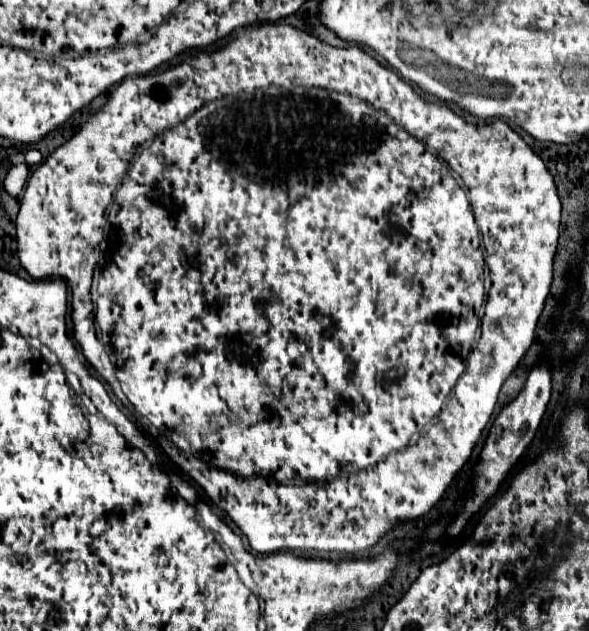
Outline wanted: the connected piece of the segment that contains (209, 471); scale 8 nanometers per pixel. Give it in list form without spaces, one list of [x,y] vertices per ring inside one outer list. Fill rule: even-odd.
[[[279,21],[279,22],[275,22],[275,23],[261,23],[261,24],[257,24],[257,25],[252,25],[252,26],[251,26],[251,27],[247,27],[247,29],[239,29],[239,31],[237,31],[237,39],[235,39],[235,43],[233,43],[233,41],[231,41],[231,43],[227,43],[227,45],[225,45],[225,47],[221,47],[221,49],[215,49],[215,51],[211,51],[211,53],[201,53],[201,55],[195,55],[195,57],[187,57],[187,59],[185,59],[185,61],[183,61],[183,63],[179,63],[179,65],[175,65],[175,67],[171,67],[171,69],[167,69],[167,71],[159,71],[159,73],[149,73],[149,75],[143,75],[143,77],[127,77],[127,79],[125,79],[125,81],[121,81],[121,85],[119,85],[119,87],[117,87],[117,89],[115,89],[115,91],[113,91],[113,95],[111,95],[111,97],[109,97],[109,101],[107,101],[107,105],[105,105],[105,107],[103,107],[103,109],[99,109],[99,111],[97,111],[97,113],[95,113],[95,115],[93,115],[93,117],[91,117],[91,119],[89,119],[89,121],[87,121],[87,123],[85,123],[85,125],[83,125],[83,127],[81,127],[81,129],[79,129],[79,131],[77,131],[77,133],[75,133],[75,135],[73,135],[73,137],[71,137],[71,139],[69,139],[69,141],[67,141],[67,143],[65,143],[65,145],[61,145],[61,147],[59,147],[59,149],[55,149],[55,151],[53,151],[53,153],[51,153],[51,155],[49,155],[49,157],[47,157],[47,159],[45,159],[45,161],[43,161],[43,165],[39,165],[39,167],[37,167],[37,169],[35,169],[35,171],[33,171],[33,175],[31,175],[31,177],[29,177],[29,183],[27,183],[27,191],[25,191],[25,195],[23,195],[23,201],[21,201],[21,206],[20,206],[20,209],[19,209],[19,212],[18,212],[18,215],[17,215],[17,245],[18,245],[18,247],[17,247],[17,255],[18,255],[18,257],[19,257],[19,260],[20,260],[20,263],[21,263],[21,265],[22,265],[22,267],[23,267],[23,269],[25,269],[25,271],[27,271],[27,273],[29,273],[29,275],[31,275],[31,278],[33,278],[33,279],[35,279],[35,280],[39,280],[39,279],[43,279],[43,277],[57,277],[57,279],[65,279],[65,281],[67,281],[67,285],[68,285],[68,286],[69,286],[69,287],[70,287],[70,291],[71,291],[71,295],[72,295],[72,301],[71,301],[71,305],[72,305],[72,313],[71,313],[71,319],[73,319],[73,329],[74,329],[74,339],[75,339],[75,341],[76,341],[76,342],[77,342],[77,343],[78,343],[78,344],[79,344],[79,345],[81,345],[81,349],[83,349],[83,355],[85,355],[85,357],[87,357],[87,361],[89,361],[89,363],[91,363],[91,365],[93,365],[93,369],[95,369],[95,371],[97,371],[97,373],[99,373],[99,375],[101,375],[101,377],[103,377],[103,379],[107,379],[107,372],[108,372],[108,373],[109,373],[109,371],[111,371],[111,372],[110,372],[110,373],[115,373],[115,375],[117,375],[117,379],[119,379],[119,383],[121,383],[121,389],[123,389],[123,393],[125,393],[125,395],[127,395],[127,399],[129,399],[129,403],[131,403],[131,405],[133,405],[133,407],[135,407],[135,409],[137,409],[137,413],[139,413],[139,415],[143,415],[143,417],[145,417],[145,419],[147,419],[147,421],[149,421],[149,423],[151,423],[151,425],[153,425],[153,427],[155,427],[155,429],[157,429],[157,431],[159,431],[159,433],[157,433],[157,435],[159,435],[159,437],[167,437],[167,439],[171,439],[171,441],[173,441],[173,443],[175,443],[175,445],[177,445],[177,447],[179,447],[179,449],[181,449],[181,451],[185,451],[185,453],[189,453],[189,455],[193,455],[193,457],[181,457],[181,455],[179,455],[179,457],[169,457],[169,459],[171,459],[171,461],[173,461],[173,463],[175,463],[175,465],[177,465],[177,467],[179,467],[179,469],[181,469],[181,471],[183,471],[183,473],[185,473],[185,475],[189,475],[189,477],[191,477],[191,479],[193,479],[193,481],[195,481],[195,483],[197,483],[197,485],[199,485],[199,487],[201,487],[201,489],[203,489],[203,491],[205,491],[205,495],[207,495],[207,497],[209,497],[209,499],[211,499],[211,501],[213,501],[213,503],[215,503],[215,505],[217,505],[217,507],[221,507],[221,509],[223,509],[223,511],[225,511],[225,513],[227,513],[227,515],[229,515],[229,517],[231,517],[231,519],[233,519],[233,523],[235,523],[235,525],[237,525],[237,527],[239,527],[239,529],[241,529],[241,531],[243,531],[243,535],[245,535],[245,537],[247,537],[247,539],[249,539],[249,545],[251,545],[251,549],[253,549],[253,551],[257,551],[257,553],[261,553],[261,555],[267,555],[267,553],[277,553],[277,551],[283,551],[283,549],[291,549],[291,551],[325,551],[325,553],[339,553],[339,555],[349,555],[349,553],[357,553],[357,551],[363,551],[363,549],[369,549],[369,547],[375,547],[375,545],[377,545],[377,543],[379,543],[379,541],[381,541],[381,539],[383,539],[383,537],[385,537],[385,535],[387,535],[387,533],[389,533],[389,531],[393,531],[393,529],[395,529],[395,527],[397,527],[397,525],[401,525],[401,523],[403,523],[403,521],[411,521],[411,519],[417,519],[417,517],[421,517],[421,515],[425,515],[425,513],[427,513],[427,511],[429,511],[429,509],[431,509],[431,507],[433,507],[433,505],[435,505],[435,503],[437,503],[437,501],[439,501],[439,499],[441,499],[441,497],[443,497],[443,493],[445,493],[445,489],[447,489],[447,487],[449,487],[449,483],[451,483],[451,481],[453,481],[453,477],[455,477],[455,475],[457,475],[457,473],[459,473],[459,471],[461,471],[461,467],[463,467],[463,465],[465,465],[465,461],[467,461],[467,459],[469,459],[469,455],[471,455],[471,451],[473,451],[473,447],[475,447],[475,443],[477,443],[477,441],[479,441],[479,437],[481,437],[481,433],[483,433],[483,429],[485,429],[485,425],[487,425],[487,423],[489,423],[489,419],[491,419],[491,413],[493,413],[493,409],[495,409],[495,403],[497,403],[497,397],[499,397],[499,389],[501,389],[501,385],[503,385],[503,383],[505,383],[505,379],[507,379],[507,377],[509,377],[509,375],[511,375],[511,373],[513,373],[513,371],[515,371],[515,367],[517,367],[517,365],[519,365],[519,361],[521,361],[521,357],[523,357],[523,355],[525,355],[525,353],[527,353],[527,349],[529,349],[529,347],[531,347],[531,343],[533,343],[533,337],[535,337],[535,327],[537,327],[537,321],[539,321],[539,315],[541,315],[541,311],[543,311],[543,305],[545,305],[545,299],[547,299],[547,295],[549,295],[549,287],[551,287],[551,279],[553,279],[553,257],[555,257],[555,249],[557,249],[557,237],[559,237],[559,221],[561,221],[561,201],[559,201],[559,197],[557,197],[557,189],[555,189],[555,183],[553,183],[553,177],[551,177],[551,173],[549,173],[549,171],[547,171],[547,167],[545,167],[545,163],[543,163],[543,161],[541,161],[541,159],[539,159],[539,157],[537,157],[537,155],[535,155],[535,153],[533,153],[533,151],[531,151],[531,147],[529,147],[529,145],[527,145],[527,143],[525,143],[525,141],[523,141],[523,139],[521,139],[521,137],[519,137],[519,135],[517,135],[517,133],[515,133],[515,131],[513,131],[513,129],[511,129],[511,127],[509,127],[509,125],[507,125],[507,123],[503,123],[503,121],[493,121],[493,123],[481,123],[481,125],[473,125],[473,123],[467,123],[467,121],[463,121],[463,119],[461,119],[461,117],[459,117],[459,115],[455,115],[455,113],[453,113],[453,111],[451,111],[451,109],[449,109],[449,107],[445,107],[445,105],[443,105],[443,107],[441,107],[441,105],[437,105],[437,103],[429,103],[429,105],[427,105],[427,101],[423,101],[423,99],[421,99],[421,97],[419,97],[419,95],[417,95],[417,93],[415,93],[415,91],[413,91],[413,89],[411,89],[411,85],[409,85],[409,83],[405,83],[405,81],[403,81],[403,79],[401,79],[401,77],[397,77],[397,75],[395,75],[395,73],[393,73],[393,71],[389,71],[389,69],[385,69],[385,67],[383,67],[383,65],[379,65],[379,63],[377,63],[377,61],[375,61],[375,59],[373,59],[373,57],[369,57],[369,55],[367,55],[367,53],[365,53],[365,51],[363,51],[363,49],[359,49],[359,47],[357,47],[357,45],[351,45],[351,47],[331,47],[331,45],[325,45],[325,43],[321,43],[321,41],[319,41],[319,39],[315,39],[315,37],[313,37],[313,35],[309,35],[309,33],[305,33],[305,31],[301,31],[301,29],[295,29],[295,27],[291,27],[291,25],[288,25],[288,24],[286,24],[286,23],[284,23],[284,22],[281,22],[281,21]],[[226,95],[228,95],[228,96],[230,96],[230,97],[231,97],[231,96],[232,96],[232,97],[235,97],[235,98],[236,98],[236,99],[237,99],[237,98],[239,98],[239,101],[237,101],[237,103],[229,103],[229,99],[219,99],[219,97],[225,97],[225,96],[226,96]],[[149,139],[153,139],[153,141],[151,141],[151,145],[147,145],[147,149],[143,149],[143,153],[139,153],[139,157],[135,157],[135,161],[131,161],[131,159],[133,159],[133,155],[135,155],[135,151],[137,151],[137,147],[139,147],[139,145],[143,145],[143,143],[145,143],[145,141],[149,141]],[[453,169],[455,169],[455,173],[459,173],[459,177],[461,177],[461,179],[463,179],[463,185],[465,185],[465,189],[467,189],[467,193],[469,193],[469,201],[471,201],[471,205],[469,205],[469,201],[467,201],[467,195],[465,195],[465,191],[463,191],[463,189],[459,189],[459,183],[457,183],[457,179],[455,179],[455,177],[453,177],[453,175],[451,175],[451,171],[453,171]],[[475,221],[477,221],[477,225],[479,225],[479,229],[481,229],[481,233],[482,233],[482,235],[483,235],[483,242],[484,242],[484,244],[485,244],[485,247],[486,247],[486,256],[487,256],[487,257],[486,257],[486,258],[485,258],[485,255],[483,255],[483,251],[481,251],[481,239],[479,239],[479,229],[477,229],[477,225],[475,225]],[[485,261],[486,261],[486,264],[488,264],[488,269],[489,269],[489,273],[490,273],[490,277],[491,277],[491,291],[489,291],[489,292],[488,292],[488,300],[487,300],[487,302],[486,302],[486,304],[485,304],[485,317],[483,317],[483,325],[481,325],[481,337],[479,337],[479,341],[477,341],[477,347],[475,347],[475,353],[471,353],[471,349],[473,349],[473,345],[475,345],[475,337],[477,337],[477,331],[479,331],[479,315],[477,315],[477,313],[479,313],[479,310],[480,310],[480,309],[481,309],[481,307],[482,307],[482,305],[483,305],[483,302],[484,302],[484,296],[485,296],[485,288],[484,288],[484,282],[483,282],[483,271],[485,271]],[[95,267],[97,267],[97,269],[99,269],[99,273],[101,273],[101,277],[99,277],[99,297],[97,297],[97,311],[95,311],[95,319],[93,319],[93,304],[92,304],[92,301],[91,301],[91,297],[90,297],[90,289],[91,289],[91,285],[92,285],[92,280],[93,280],[93,274],[94,274],[94,269],[95,269]],[[95,321],[97,321],[97,325],[99,325],[99,329],[101,329],[101,333],[103,333],[103,339],[105,339],[105,345],[104,345],[104,344],[103,344],[103,343],[101,343],[101,342],[100,342],[100,341],[99,341],[99,340],[98,340],[98,338],[97,338],[97,337],[96,337],[96,332],[95,332],[95,331],[96,331],[96,326],[95,326]]]

